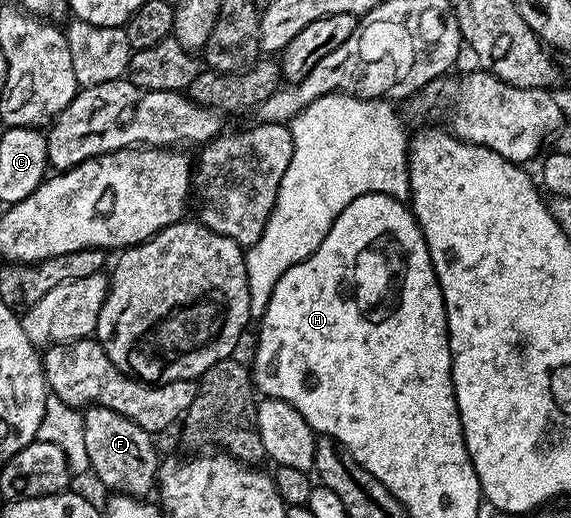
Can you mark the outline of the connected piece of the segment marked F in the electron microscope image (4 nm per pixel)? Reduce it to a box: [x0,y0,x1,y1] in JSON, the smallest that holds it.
[83,406,160,497]

